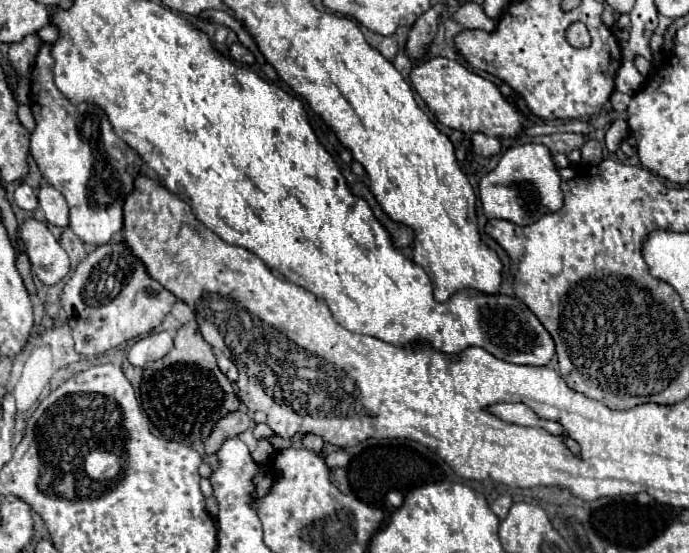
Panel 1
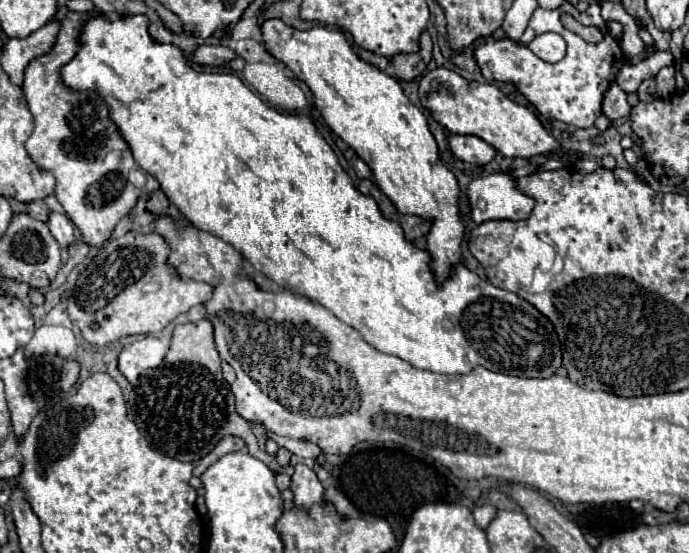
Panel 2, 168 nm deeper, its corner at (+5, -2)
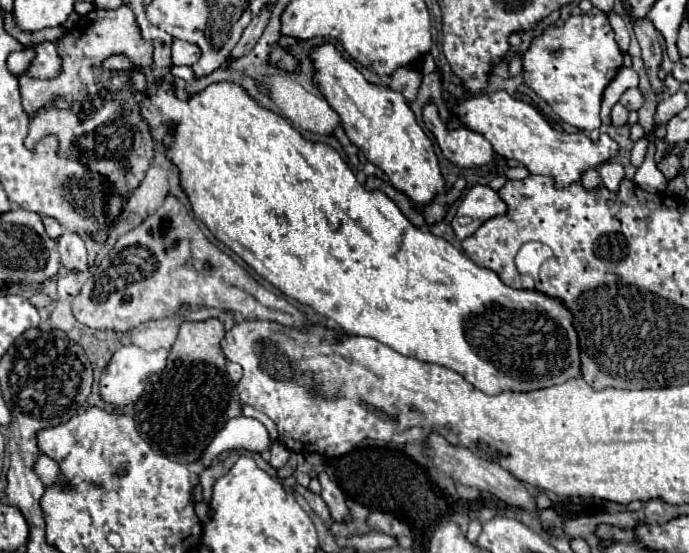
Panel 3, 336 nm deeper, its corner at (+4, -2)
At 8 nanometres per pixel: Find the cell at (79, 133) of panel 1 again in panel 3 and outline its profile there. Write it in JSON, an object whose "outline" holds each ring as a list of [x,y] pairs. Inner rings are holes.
{"outline":[[[121,5],[113,11],[93,9],[79,19],[77,29],[67,31],[57,41],[57,51],[63,57],[63,73],[49,81],[39,81],[23,75],[19,79],[23,109],[31,115],[27,147],[53,133],[59,137],[59,155],[79,159],[89,169],[107,177],[115,193],[133,193],[145,177],[153,161],[153,137],[147,121],[141,115],[143,93],[131,89],[129,71],[107,71],[103,61],[111,55],[125,55],[133,67],[145,71],[153,65],[153,45],[143,39],[135,13]],[[55,97],[71,101],[69,111],[59,111],[51,103]]]}

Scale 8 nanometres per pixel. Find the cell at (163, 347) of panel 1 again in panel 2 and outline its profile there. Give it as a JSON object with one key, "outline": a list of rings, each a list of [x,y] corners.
{"outline":[[[146,335],[140,341],[134,341],[130,347],[126,347],[120,353],[118,367],[126,375],[128,381],[136,381],[140,373],[144,373],[150,367],[158,367],[168,351],[168,345],[160,339]]]}

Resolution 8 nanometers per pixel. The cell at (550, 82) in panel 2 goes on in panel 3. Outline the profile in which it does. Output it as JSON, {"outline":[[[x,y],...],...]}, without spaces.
{"outline":[[[605,13],[571,15],[563,27],[549,27],[535,37],[523,57],[525,83],[547,101],[555,113],[581,131],[601,127],[601,97],[609,81],[623,63],[623,55],[615,43],[615,33]]]}

